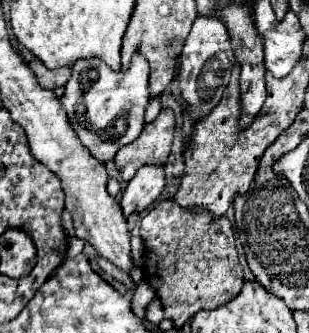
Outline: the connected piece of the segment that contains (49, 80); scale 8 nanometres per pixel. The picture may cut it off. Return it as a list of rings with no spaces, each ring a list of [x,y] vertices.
[[[32,58],[30,68],[32,68],[32,72],[36,74],[38,82],[40,82],[44,88],[50,88],[50,90],[54,90],[54,88],[58,88],[58,86],[64,86],[64,84],[70,80],[70,76],[72,76],[72,68],[70,68],[70,66],[62,66],[62,68],[50,70],[50,68],[46,68],[38,58]]]

